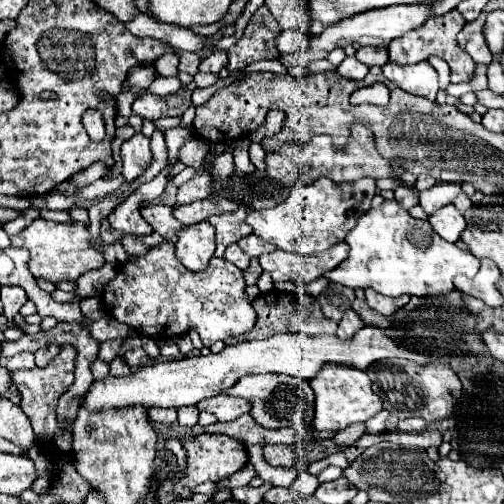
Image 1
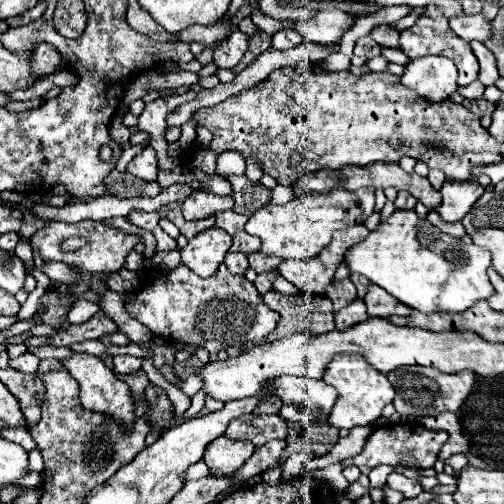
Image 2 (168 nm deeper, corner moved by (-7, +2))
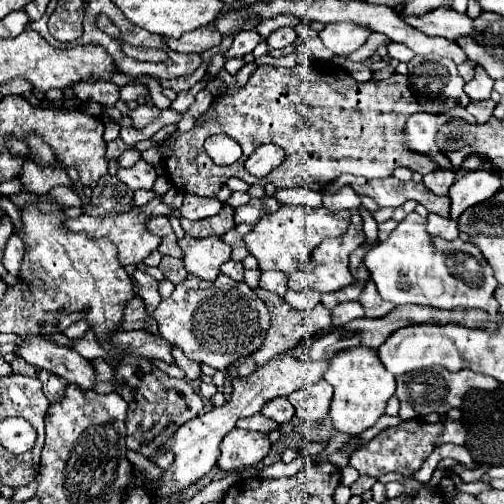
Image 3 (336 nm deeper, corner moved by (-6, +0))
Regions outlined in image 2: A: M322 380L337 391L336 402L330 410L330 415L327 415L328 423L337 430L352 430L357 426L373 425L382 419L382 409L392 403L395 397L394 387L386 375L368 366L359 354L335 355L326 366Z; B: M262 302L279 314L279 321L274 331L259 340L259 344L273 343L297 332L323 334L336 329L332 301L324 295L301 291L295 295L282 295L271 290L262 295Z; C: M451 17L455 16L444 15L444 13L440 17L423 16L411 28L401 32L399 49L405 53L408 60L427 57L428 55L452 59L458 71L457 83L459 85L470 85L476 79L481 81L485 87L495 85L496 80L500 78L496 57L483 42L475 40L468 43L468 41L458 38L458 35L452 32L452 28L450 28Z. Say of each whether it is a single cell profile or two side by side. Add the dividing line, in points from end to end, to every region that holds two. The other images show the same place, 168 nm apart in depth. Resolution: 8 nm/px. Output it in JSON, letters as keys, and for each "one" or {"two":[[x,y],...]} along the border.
{"A":"one","B":"one","C":{"two":[[469,43],[478,63],[477,78]]}}

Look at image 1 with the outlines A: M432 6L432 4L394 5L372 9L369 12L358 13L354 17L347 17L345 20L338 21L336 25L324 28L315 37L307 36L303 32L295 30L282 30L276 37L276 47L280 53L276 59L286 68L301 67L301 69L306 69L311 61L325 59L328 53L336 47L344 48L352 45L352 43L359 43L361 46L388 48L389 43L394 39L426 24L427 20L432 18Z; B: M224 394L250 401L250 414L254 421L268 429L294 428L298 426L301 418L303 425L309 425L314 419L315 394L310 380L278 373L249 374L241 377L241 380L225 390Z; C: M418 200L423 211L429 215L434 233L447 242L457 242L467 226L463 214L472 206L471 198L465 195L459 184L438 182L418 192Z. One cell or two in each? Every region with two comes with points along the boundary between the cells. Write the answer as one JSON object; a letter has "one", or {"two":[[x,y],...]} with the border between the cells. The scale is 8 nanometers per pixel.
{"A":{"two":[[310,37],[308,47],[304,50],[280,54]]},"B":"one","C":{"two":[[462,214],[452,204],[446,204],[429,215]]}}

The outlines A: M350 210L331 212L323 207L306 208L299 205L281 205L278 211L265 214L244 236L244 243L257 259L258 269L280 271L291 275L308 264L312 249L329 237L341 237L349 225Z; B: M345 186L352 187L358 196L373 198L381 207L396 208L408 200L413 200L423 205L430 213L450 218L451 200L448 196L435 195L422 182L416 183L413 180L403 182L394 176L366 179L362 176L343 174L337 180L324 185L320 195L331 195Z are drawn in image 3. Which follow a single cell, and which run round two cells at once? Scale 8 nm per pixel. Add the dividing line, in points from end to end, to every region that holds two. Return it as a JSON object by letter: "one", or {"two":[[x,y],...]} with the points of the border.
{"A":"one","B":"one"}

